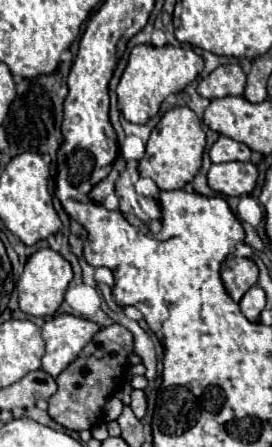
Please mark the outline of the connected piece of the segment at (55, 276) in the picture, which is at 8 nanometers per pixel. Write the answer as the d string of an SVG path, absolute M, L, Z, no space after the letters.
M49 247L35 251L27 259L25 271L23 271L21 279L17 281L21 311L25 311L27 315L33 315L33 317L53 317L55 311L59 309L59 305L63 303L63 297L65 297L65 291L67 291L71 279L73 279L73 271L71 271L69 261L65 261L57 251L53 251Z

